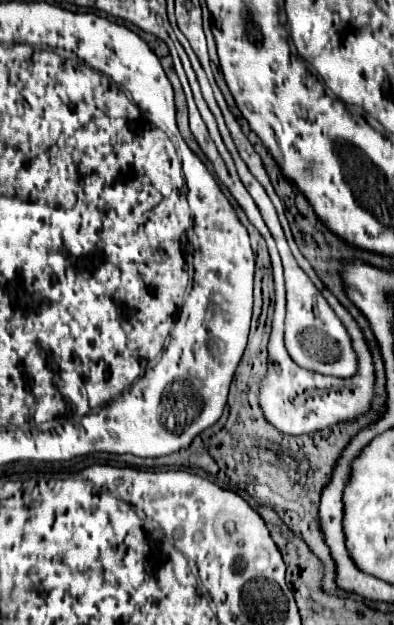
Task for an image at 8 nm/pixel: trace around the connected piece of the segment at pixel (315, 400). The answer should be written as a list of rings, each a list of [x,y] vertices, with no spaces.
[[[232,177],[232,187],[230,187],[232,197],[240,203],[244,209],[248,221],[260,231],[260,235],[266,239],[270,257],[272,257],[272,267],[274,267],[274,283],[276,283],[276,311],[274,311],[274,323],[272,323],[272,335],[270,335],[270,367],[268,375],[264,377],[260,385],[260,405],[264,411],[264,417],[282,433],[288,435],[302,435],[302,433],[312,433],[320,431],[324,427],[336,425],[336,423],[350,423],[356,421],[360,415],[370,411],[372,399],[374,399],[374,381],[376,373],[374,367],[364,367],[358,369],[358,375],[352,379],[340,379],[328,375],[318,375],[314,371],[292,371],[292,359],[284,351],[284,317],[286,317],[286,287],[284,287],[284,275],[282,275],[282,261],[276,249],[276,243],[262,221],[262,215],[252,201],[250,193],[244,189],[242,181],[238,177]]]

